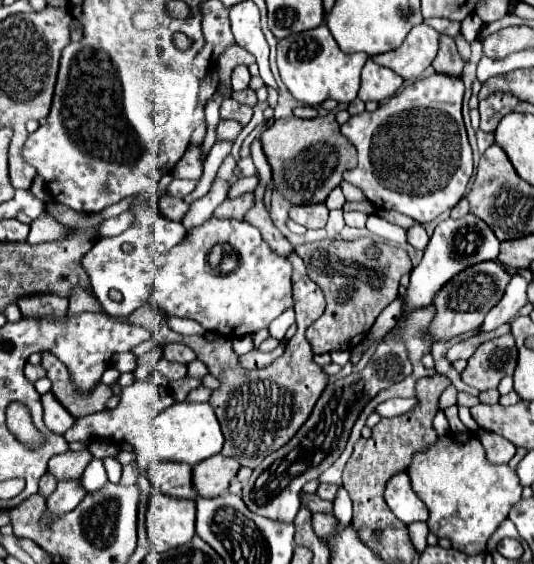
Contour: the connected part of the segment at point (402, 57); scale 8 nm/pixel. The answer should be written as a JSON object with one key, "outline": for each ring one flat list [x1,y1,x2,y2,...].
{"outline":[[421,23,409,31,407,39,399,49,373,55,371,59,377,65,393,69,403,79,417,79,433,63,439,47,437,39,439,39,439,33,433,27]]}

